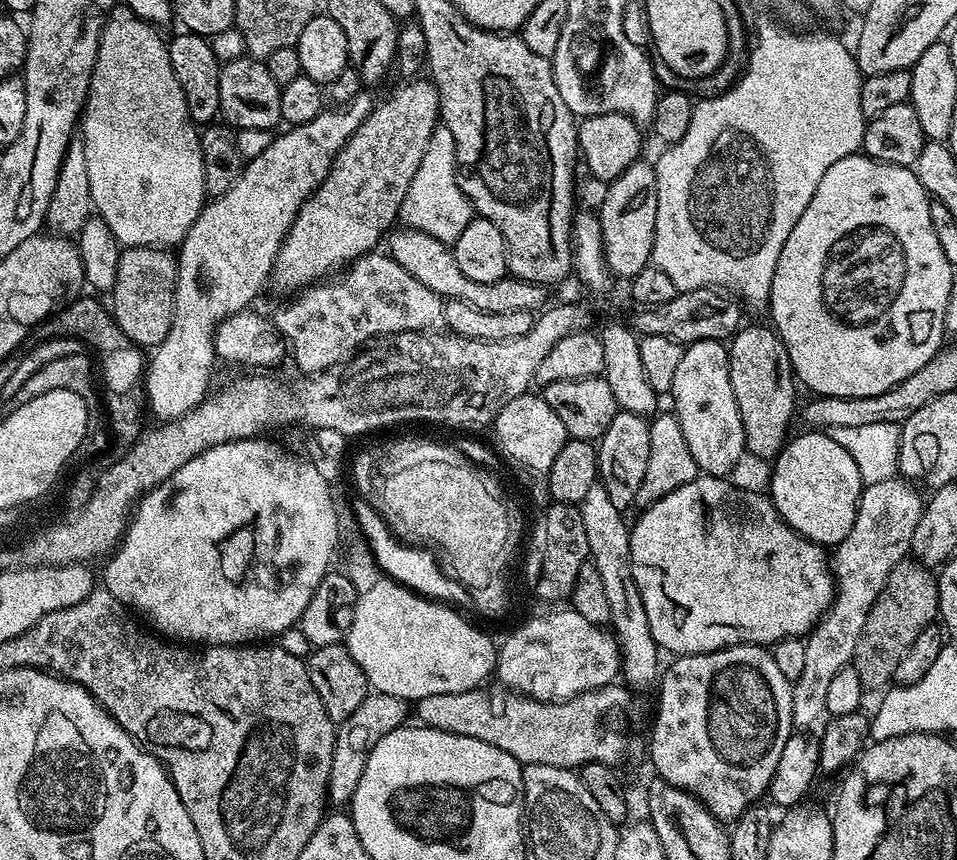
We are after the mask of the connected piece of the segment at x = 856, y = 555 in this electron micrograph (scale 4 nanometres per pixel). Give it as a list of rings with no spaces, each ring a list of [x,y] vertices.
[[[904,478],[867,485],[860,493],[850,534],[846,534],[831,553],[830,567],[836,581],[836,597],[820,623],[804,640],[806,659],[802,661],[802,674],[792,684],[792,723],[797,729],[811,729],[811,724],[825,715],[830,681],[838,670],[851,665],[870,608],[882,593],[894,566],[911,553],[914,526],[918,526],[918,518],[922,518],[926,503],[925,497],[920,497],[911,487],[915,488]]]

